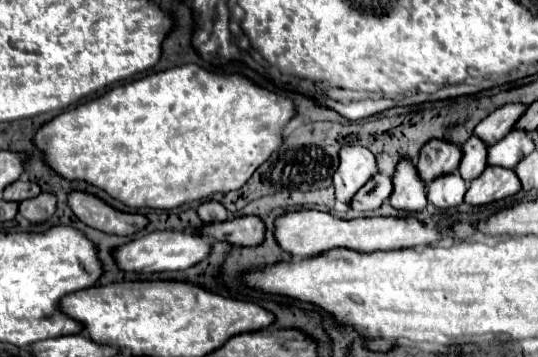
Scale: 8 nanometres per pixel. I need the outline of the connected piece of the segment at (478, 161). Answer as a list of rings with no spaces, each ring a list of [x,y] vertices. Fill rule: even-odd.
[[[471,137],[465,145],[463,145],[463,157],[459,163],[459,175],[463,177],[463,181],[471,181],[475,177],[479,177],[479,173],[483,173],[487,161],[487,147],[479,137]]]

